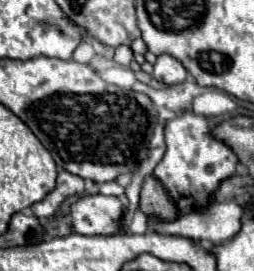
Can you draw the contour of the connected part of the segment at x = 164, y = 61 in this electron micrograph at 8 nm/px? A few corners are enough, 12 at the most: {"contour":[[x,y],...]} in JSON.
{"contour":[[159,55],[153,77],[165,85],[187,79],[175,57]]}

